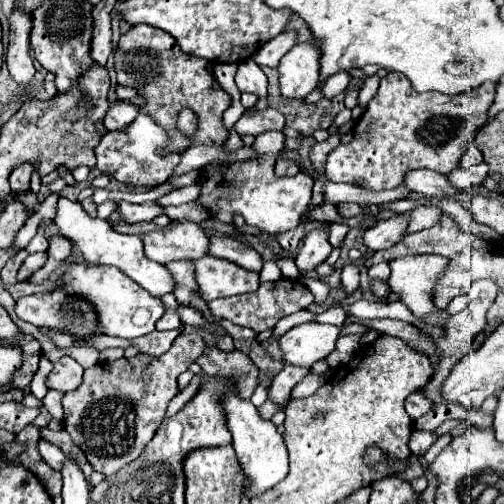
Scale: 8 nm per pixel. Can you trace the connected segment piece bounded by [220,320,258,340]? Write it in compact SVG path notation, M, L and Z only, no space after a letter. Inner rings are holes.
M222 320L220 326L222 326L234 340L252 340L252 338L258 336L258 332L254 332L254 330L250 330L250 328L244 328L244 326L236 326L234 322L228 322L228 320Z

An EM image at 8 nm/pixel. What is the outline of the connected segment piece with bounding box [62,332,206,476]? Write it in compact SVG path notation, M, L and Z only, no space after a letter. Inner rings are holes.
M180 334L172 342L170 350L158 358L138 354L134 358L98 362L96 366L84 370L82 384L76 390L66 392L62 398L64 430L86 454L96 472L112 476L140 456L162 424L170 400L180 392L176 382L178 376L198 360L204 346L206 344L198 334Z

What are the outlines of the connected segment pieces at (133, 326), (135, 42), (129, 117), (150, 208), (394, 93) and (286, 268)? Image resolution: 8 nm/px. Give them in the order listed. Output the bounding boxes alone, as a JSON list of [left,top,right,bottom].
[[58,264,166,340],[114,26,232,154],[104,100,138,132],[117,201,163,224],[324,72,496,190],[276,257,300,281]]

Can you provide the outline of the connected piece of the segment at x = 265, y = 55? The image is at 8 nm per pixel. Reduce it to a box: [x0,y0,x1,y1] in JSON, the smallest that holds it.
[254,32,296,68]

